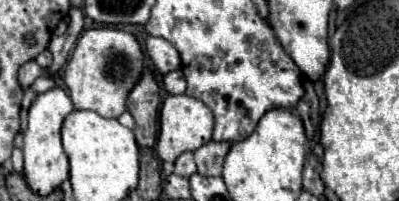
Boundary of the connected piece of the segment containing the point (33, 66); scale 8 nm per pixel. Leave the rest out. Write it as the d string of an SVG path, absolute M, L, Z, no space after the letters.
M30 60L30 62L22 64L22 66L20 66L20 72L18 72L22 88L28 88L28 86L30 86L38 76L42 76L42 74L44 74L44 68L38 66L36 60Z

